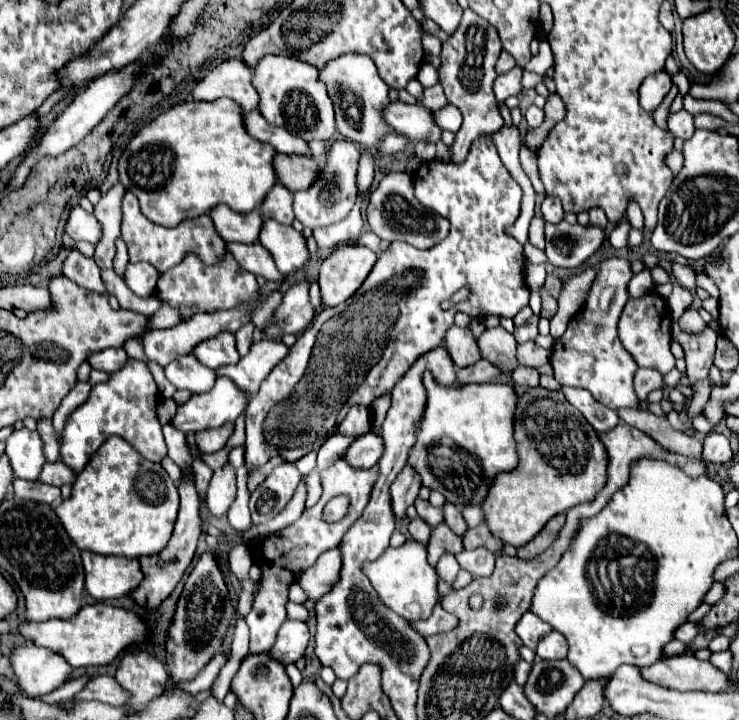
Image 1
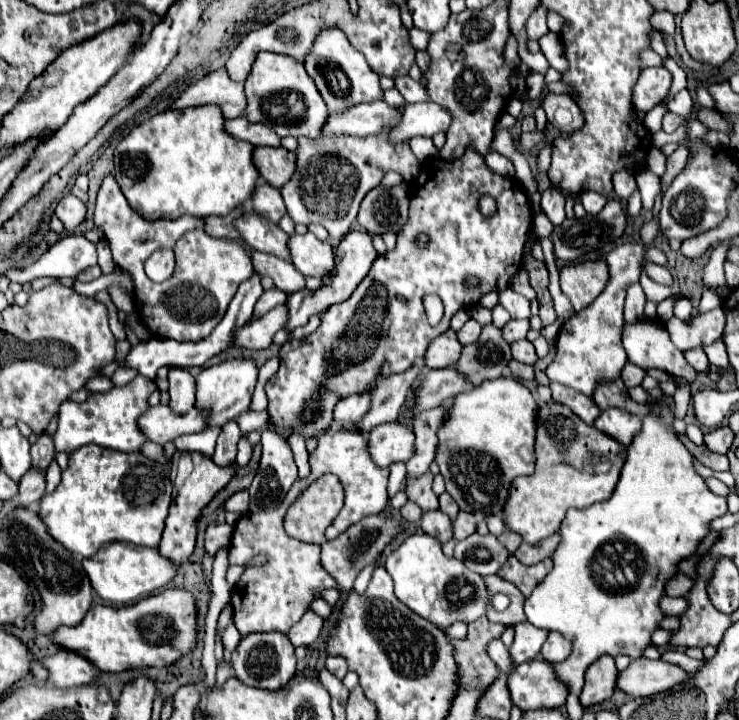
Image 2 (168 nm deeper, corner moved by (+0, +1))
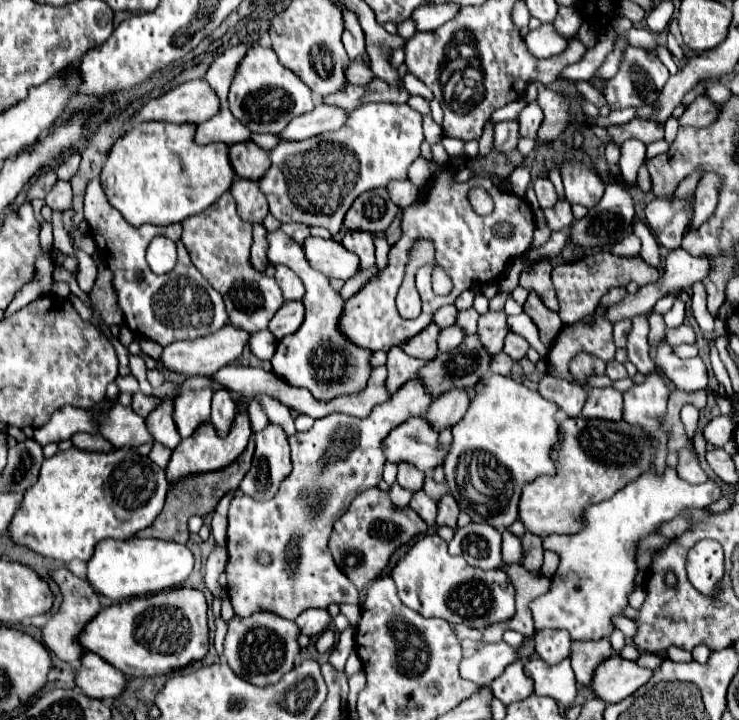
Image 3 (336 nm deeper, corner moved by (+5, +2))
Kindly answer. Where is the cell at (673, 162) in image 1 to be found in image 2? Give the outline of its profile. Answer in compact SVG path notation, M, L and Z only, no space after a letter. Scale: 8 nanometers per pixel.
M656 148L650 149L647 168L654 174L662 176L666 170L666 157Z

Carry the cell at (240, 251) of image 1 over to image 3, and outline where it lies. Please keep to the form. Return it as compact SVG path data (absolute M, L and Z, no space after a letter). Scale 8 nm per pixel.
M274 265L276 269L276 283L280 285L282 293L284 293L284 299L290 301L290 299L302 299L304 297L304 285L302 285L302 279L298 275L292 273L292 269L288 269L286 265Z

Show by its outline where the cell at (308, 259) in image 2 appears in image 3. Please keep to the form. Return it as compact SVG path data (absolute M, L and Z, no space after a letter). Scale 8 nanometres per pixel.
M308 237L304 241L304 253L308 263L326 277L338 277L346 281L358 271L358 257L346 251L340 241Z

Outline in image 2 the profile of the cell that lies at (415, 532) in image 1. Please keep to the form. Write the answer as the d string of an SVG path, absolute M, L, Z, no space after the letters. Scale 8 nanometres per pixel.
M407 502L405 506L401 506L401 516L407 520L407 522L417 522L423 514L423 510L419 510L419 506L415 506L415 502Z

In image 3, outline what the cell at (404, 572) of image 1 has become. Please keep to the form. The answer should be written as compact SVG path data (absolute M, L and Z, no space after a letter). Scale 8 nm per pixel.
M428 531L408 553L392 567L390 577L396 583L400 601L422 617L440 617L452 625L468 625L482 631L486 625L506 621L514 615L514 587L500 569L482 571L470 567L462 557L448 553L446 541L436 531Z

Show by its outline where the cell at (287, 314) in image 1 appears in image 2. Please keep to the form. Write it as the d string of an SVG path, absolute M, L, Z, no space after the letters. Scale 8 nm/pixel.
M281 304L269 310L263 318L247 322L239 334L235 334L235 346L241 350L263 350L273 342L277 330L281 330L287 322L287 306Z

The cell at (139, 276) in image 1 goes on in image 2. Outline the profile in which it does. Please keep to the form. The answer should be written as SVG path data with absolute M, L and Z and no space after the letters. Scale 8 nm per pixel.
M157 250L145 262L145 272L153 282L165 282L167 278L171 278L173 268L175 268L173 250Z

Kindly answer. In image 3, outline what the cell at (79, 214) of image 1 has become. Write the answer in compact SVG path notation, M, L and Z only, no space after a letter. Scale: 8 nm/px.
M58 181L58 183L54 185L54 189L48 193L46 203L48 203L48 207L50 207L52 211L60 211L60 213L68 211L70 205L72 205L72 187L70 187L70 183Z

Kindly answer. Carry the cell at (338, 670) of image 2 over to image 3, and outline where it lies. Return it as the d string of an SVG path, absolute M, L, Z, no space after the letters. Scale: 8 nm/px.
M348 627L348 629L344 629L344 631L340 633L338 643L336 643L336 647L332 649L328 663L334 665L336 671L338 671L338 669L344 671L346 659L348 659L348 655L352 653L352 649L354 649L354 627Z

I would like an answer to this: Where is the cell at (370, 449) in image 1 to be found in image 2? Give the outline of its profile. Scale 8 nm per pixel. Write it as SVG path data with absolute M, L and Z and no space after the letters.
M387 422L375 426L369 438L369 452L379 466L391 466L395 462L407 462L415 454L415 434L411 426L401 422Z

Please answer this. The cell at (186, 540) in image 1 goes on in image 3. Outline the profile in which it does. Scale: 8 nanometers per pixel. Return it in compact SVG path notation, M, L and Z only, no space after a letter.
M236 413L236 421L234 421L234 429L230 429L226 439L220 439L214 433L214 427L210 423L204 423L198 427L198 431L194 431L188 439L182 439L180 445L172 451L172 459L166 467L166 479L168 483L180 481L184 477L190 475L200 475L200 473L212 473L216 469L224 469L226 465L230 465L232 461L236 461L236 457L246 449L248 439L250 439L252 431L250 431L250 421L246 413Z

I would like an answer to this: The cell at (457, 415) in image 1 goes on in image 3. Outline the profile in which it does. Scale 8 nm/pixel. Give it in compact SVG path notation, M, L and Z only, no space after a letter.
M490 375L476 385L466 415L452 427L454 441L448 447L442 465L450 495L458 501L460 509L472 517L472 521L488 523L498 531L504 531L518 519L518 499L522 485L536 479L538 475L556 471L554 463L550 461L550 447L558 439L556 411L558 407L554 407L552 401L542 399L540 393L530 391L526 385L514 381L512 377Z

